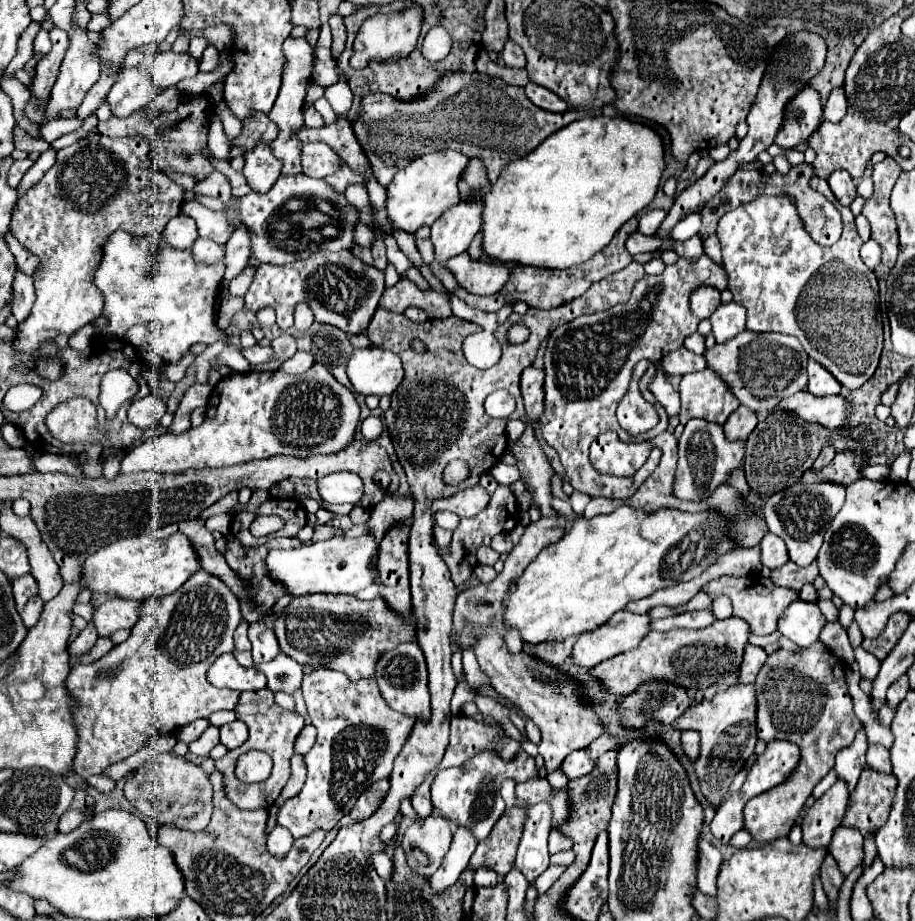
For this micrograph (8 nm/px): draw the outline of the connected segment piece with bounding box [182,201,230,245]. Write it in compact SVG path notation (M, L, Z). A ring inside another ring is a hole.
M184 201L182 211L196 219L200 237L208 237L222 245L228 241L230 231L228 231L228 223L226 223L226 209L210 211L204 205L200 205L198 201Z

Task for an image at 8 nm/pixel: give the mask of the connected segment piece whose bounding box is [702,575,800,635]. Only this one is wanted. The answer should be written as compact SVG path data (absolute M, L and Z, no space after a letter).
M722 575L718 579L708 581L702 587L704 593L708 593L712 599L726 595L732 601L734 607L734 615L742 617L744 621L748 621L750 629L754 635L770 635L772 631L776 631L778 627L778 619L782 617L784 609L798 599L800 591L796 589L788 589L788 587L778 587L772 583L772 579L768 577L760 577L760 575L748 575L748 577L732 577L732 575Z

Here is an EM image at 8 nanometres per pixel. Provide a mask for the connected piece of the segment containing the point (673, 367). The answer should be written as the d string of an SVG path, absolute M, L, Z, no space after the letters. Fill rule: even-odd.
M682 347L676 353L670 353L668 357L660 359L658 365L664 369L664 373L670 373L670 375L688 375L688 373L702 371L706 367L706 357L690 353L688 349Z

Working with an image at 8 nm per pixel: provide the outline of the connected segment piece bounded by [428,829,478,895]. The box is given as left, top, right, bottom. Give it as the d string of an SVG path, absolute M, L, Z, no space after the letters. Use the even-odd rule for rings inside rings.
M456 829L450 851L446 853L440 869L432 877L428 877L428 885L434 895L444 893L458 881L460 873L468 867L468 859L474 853L476 845L478 841L472 839L472 833L468 833L466 829Z

